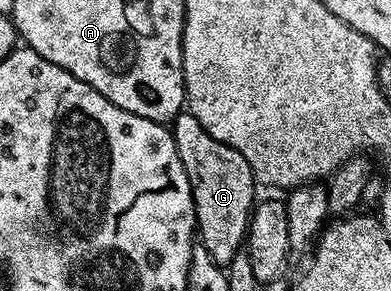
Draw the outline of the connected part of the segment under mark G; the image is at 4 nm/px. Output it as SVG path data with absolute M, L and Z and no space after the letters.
M180 112L173 119L173 133L177 156L185 168L187 179L191 185L191 195L195 201L198 241L205 248L205 252L209 252L209 256L213 256L213 260L218 266L230 267L233 256L244 245L247 237L247 223L251 221L251 211L257 202L257 197L255 198L257 183L249 168L249 160L245 160L245 156L241 156L241 152L229 148L229 144L221 144L221 140L213 140L213 136L209 136L209 132L205 132L205 128L201 128L201 124L197 124L197 116L193 116L189 112Z

